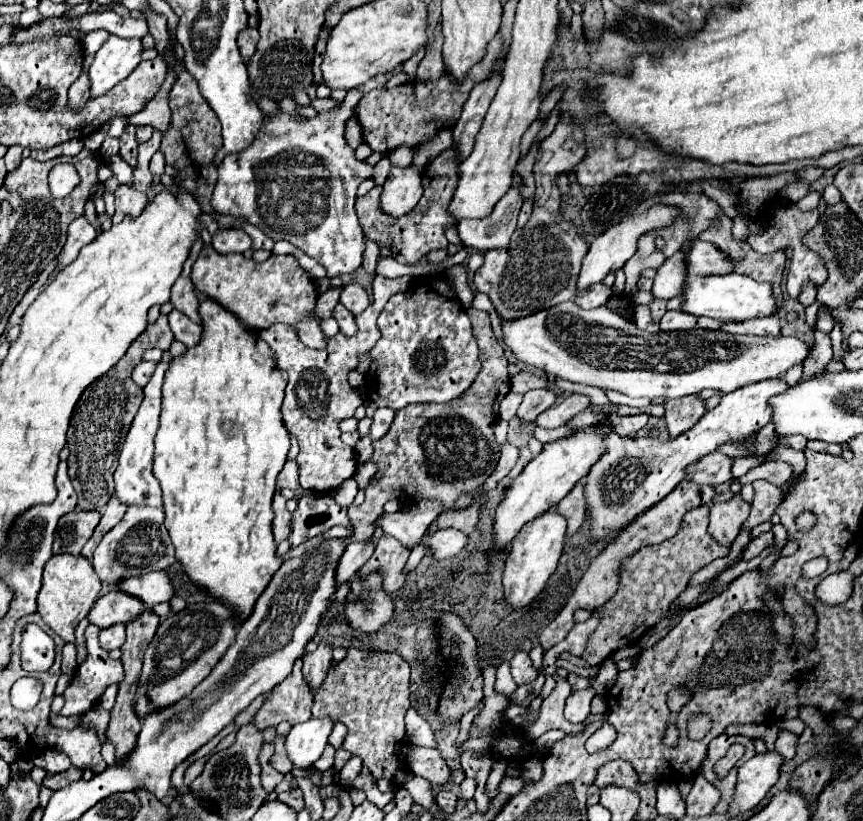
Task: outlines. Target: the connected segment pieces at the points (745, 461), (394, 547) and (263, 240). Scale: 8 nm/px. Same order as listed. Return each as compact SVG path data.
M754 455L754 457L740 457L740 459L734 459L734 465L732 465L732 473L734 477L742 477L746 475L750 469L758 467L760 463L764 463L768 459L768 455Z
M384 535L376 545L374 555L366 561L366 565L360 569L360 573L366 575L372 569L384 571L384 591L394 593L394 591L402 589L402 585L406 581L408 573L404 573L404 567L406 567L408 555L410 555L410 551L406 551L406 547L402 543L398 543L390 535Z
M245 223L243 225L238 226L239 229L245 231L252 239L252 250L263 249L266 251L272 251L274 246L274 241L270 239L265 233L258 229L258 227L254 227L249 223Z

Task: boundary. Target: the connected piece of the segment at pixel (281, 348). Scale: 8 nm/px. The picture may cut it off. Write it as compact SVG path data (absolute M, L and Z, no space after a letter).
M376 275L374 287L372 287L372 303L364 313L356 315L358 333L352 337L336 333L328 339L324 349L306 347L298 339L294 327L286 327L282 323L276 323L270 329L260 331L262 341L266 341L276 355L276 367L288 373L286 397L282 403L282 421L284 421L284 427L298 439L298 445L300 445L300 453L296 457L298 471L300 471L298 481L308 491L330 493L332 489L340 487L346 479L356 475L358 461L356 461L354 449L340 441L338 423L346 417L352 417L356 407L360 407L364 399L356 393L354 387L350 387L346 373L358 365L360 353L370 351L370 347L374 347L374 343L378 341L376 319L382 313L382 307L386 305L386 301L394 293L406 291L410 281L412 281L410 277L386 279Z

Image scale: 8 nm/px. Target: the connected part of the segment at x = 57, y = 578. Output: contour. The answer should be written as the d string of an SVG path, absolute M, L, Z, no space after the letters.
M54 555L46 567L44 567L44 579L42 579L42 589L38 593L38 615L44 619L44 623L60 635L66 643L76 643L74 629L76 625L88 615L96 599L100 597L102 583L98 575L92 569L92 563L78 555Z

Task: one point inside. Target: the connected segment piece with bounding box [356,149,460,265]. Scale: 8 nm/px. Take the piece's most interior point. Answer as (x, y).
(412, 236)

